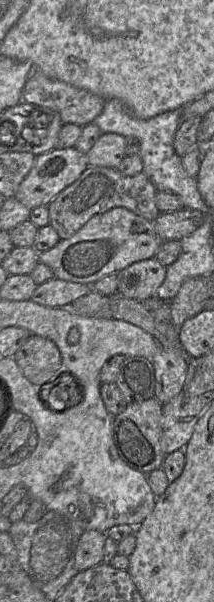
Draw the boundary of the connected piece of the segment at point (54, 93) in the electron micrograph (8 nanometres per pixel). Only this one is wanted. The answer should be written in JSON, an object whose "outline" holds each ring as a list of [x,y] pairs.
{"outline":[[[34,70],[27,80],[22,99],[24,102],[57,111],[64,124],[84,127],[102,112],[106,100],[68,83],[51,79]]]}

